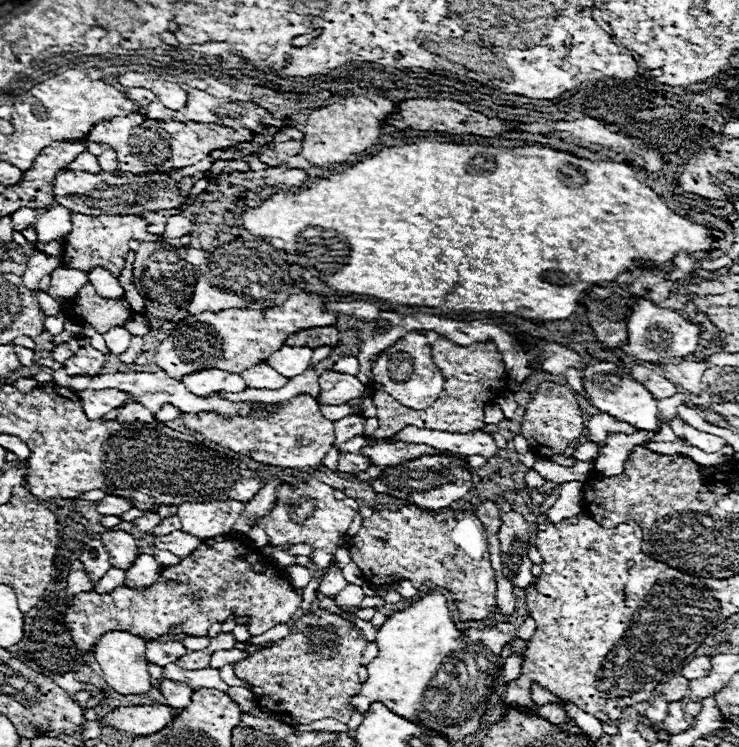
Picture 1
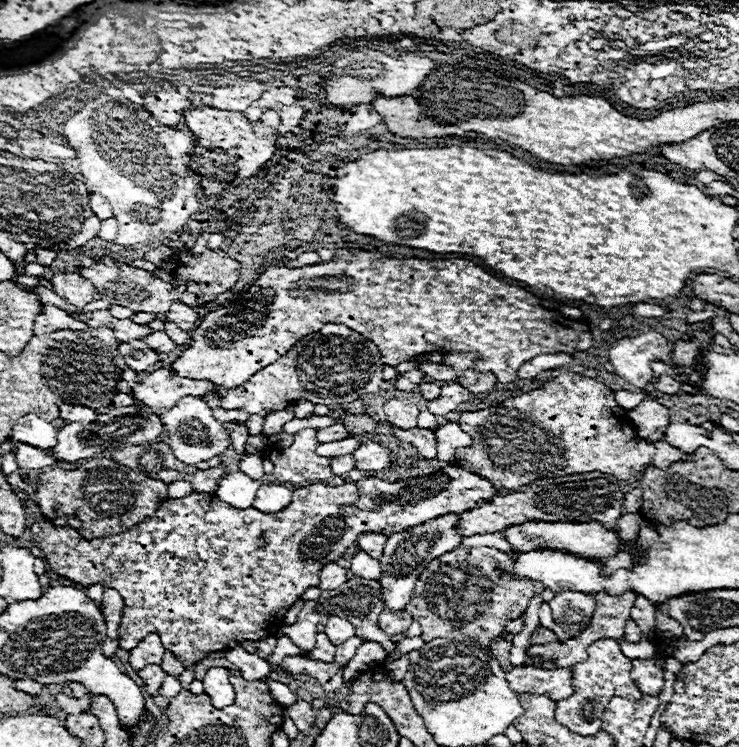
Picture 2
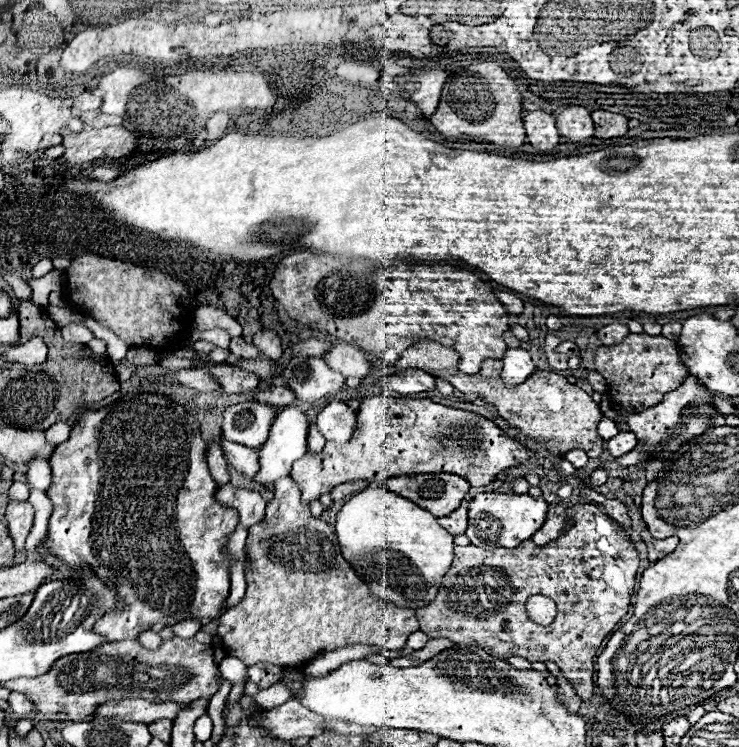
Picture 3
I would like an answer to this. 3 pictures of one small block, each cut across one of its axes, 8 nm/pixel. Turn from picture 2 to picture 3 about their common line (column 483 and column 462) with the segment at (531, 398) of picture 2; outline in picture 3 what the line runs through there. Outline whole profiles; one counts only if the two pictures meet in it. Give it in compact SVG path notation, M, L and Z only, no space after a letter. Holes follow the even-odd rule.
M368 396L358 410L356 432L350 442L334 446L326 442L318 454L306 452L292 464L292 480L302 492L302 504L330 492L334 486L350 480L370 480L384 484L390 476L450 472L464 476L472 486L486 486L510 466L534 462L534 452L504 434L492 420L448 408L430 400Z

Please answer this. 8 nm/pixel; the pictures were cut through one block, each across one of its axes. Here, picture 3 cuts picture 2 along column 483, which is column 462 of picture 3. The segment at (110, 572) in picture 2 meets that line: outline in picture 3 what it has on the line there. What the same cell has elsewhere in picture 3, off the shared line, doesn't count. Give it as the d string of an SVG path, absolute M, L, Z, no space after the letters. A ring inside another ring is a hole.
M432 472L388 478L386 488L440 518L454 512L462 504L470 490L470 484L456 474Z

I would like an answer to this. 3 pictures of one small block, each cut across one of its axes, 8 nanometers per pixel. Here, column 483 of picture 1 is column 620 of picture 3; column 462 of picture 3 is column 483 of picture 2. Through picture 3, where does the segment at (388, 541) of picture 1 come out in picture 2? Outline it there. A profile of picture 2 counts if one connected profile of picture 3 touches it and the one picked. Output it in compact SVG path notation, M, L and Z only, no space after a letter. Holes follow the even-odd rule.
M456 548L454 552L446 552L438 560L426 564L406 612L410 612L410 616L420 622L424 642L444 636L454 640L476 640L486 648L494 638L502 636L506 622L522 618L530 600L536 596L534 584L528 578L512 578L512 572L514 560L496 548Z

